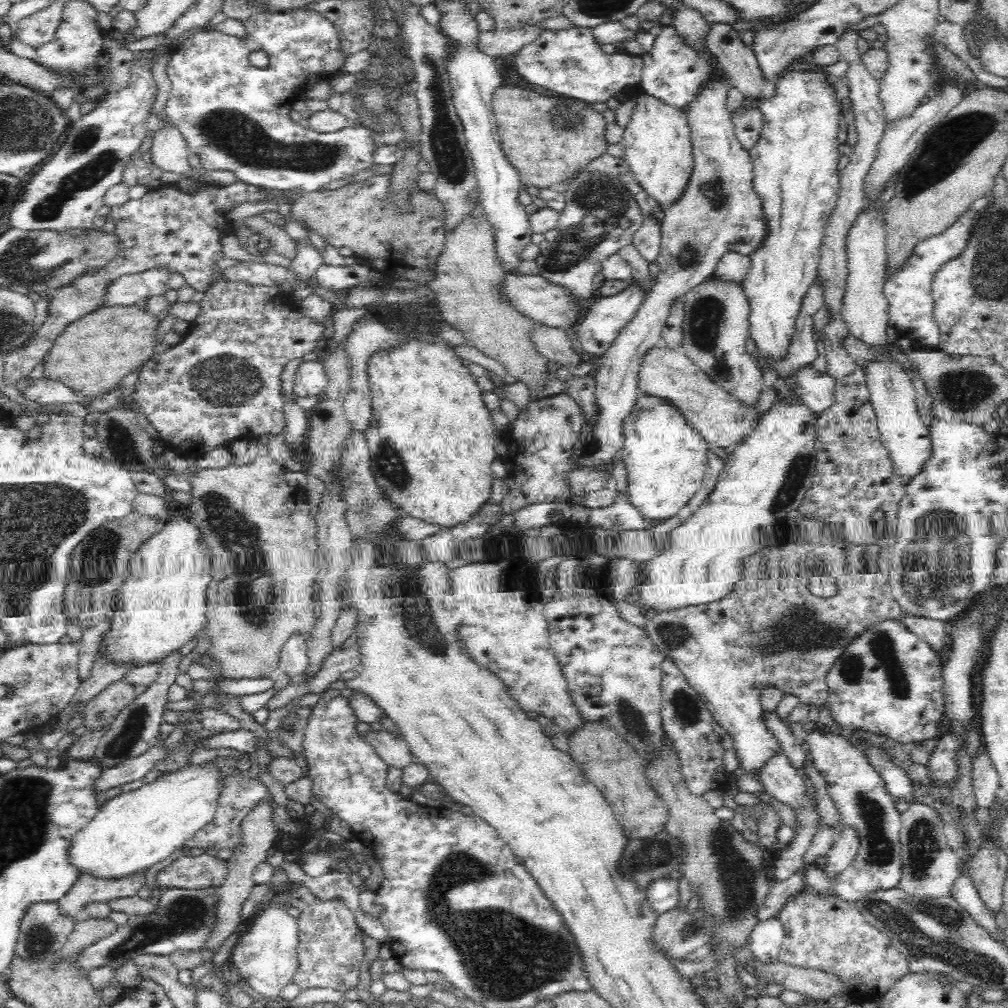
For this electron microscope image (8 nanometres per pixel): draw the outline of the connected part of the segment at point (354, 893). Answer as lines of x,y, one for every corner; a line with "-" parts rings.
284,860
279,868
284,868
288,880
293,884
309,888
319,902
338,900
360,916
362,912
359,906
361,888
352,885
348,874
334,871
312,878
298,864
290,864
290,861
287,860

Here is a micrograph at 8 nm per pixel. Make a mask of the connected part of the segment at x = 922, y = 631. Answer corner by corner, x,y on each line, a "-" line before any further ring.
904,615
900,620
917,638
926,642
937,656
944,650
944,646
946,646
944,640
946,640
946,634
949,633
949,623
938,622
930,618
906,617

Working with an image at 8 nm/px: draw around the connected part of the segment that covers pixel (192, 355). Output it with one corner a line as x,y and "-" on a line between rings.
219,280
213,283
206,291
204,291
203,299
200,302
200,314
192,322
187,334
179,343
176,343
169,350
154,354
152,361
143,363
140,366
141,371
135,382
135,391
131,396
131,402
136,407
136,410
141,409
145,416
144,424
150,429
154,436
157,437
168,450
176,452
180,456
192,461
202,457
207,452
215,448
222,447
225,443
231,442
237,438
249,439
254,436
265,437
266,435
275,435
285,428
284,418
284,394
280,385
280,374
284,370
284,366
296,358
303,358
306,352
314,350
316,344
320,344
320,338
326,341
326,338
331,331
330,320
326,320
326,324
312,323
308,320
308,316
304,316
296,309
296,306
288,306
282,300
283,295
278,293
278,287
268,286
247,286
246,284
233,284

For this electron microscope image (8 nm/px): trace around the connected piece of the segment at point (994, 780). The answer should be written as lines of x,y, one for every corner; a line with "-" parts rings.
982,747
979,753
972,758
971,773
977,805
990,810
1000,794
999,776

